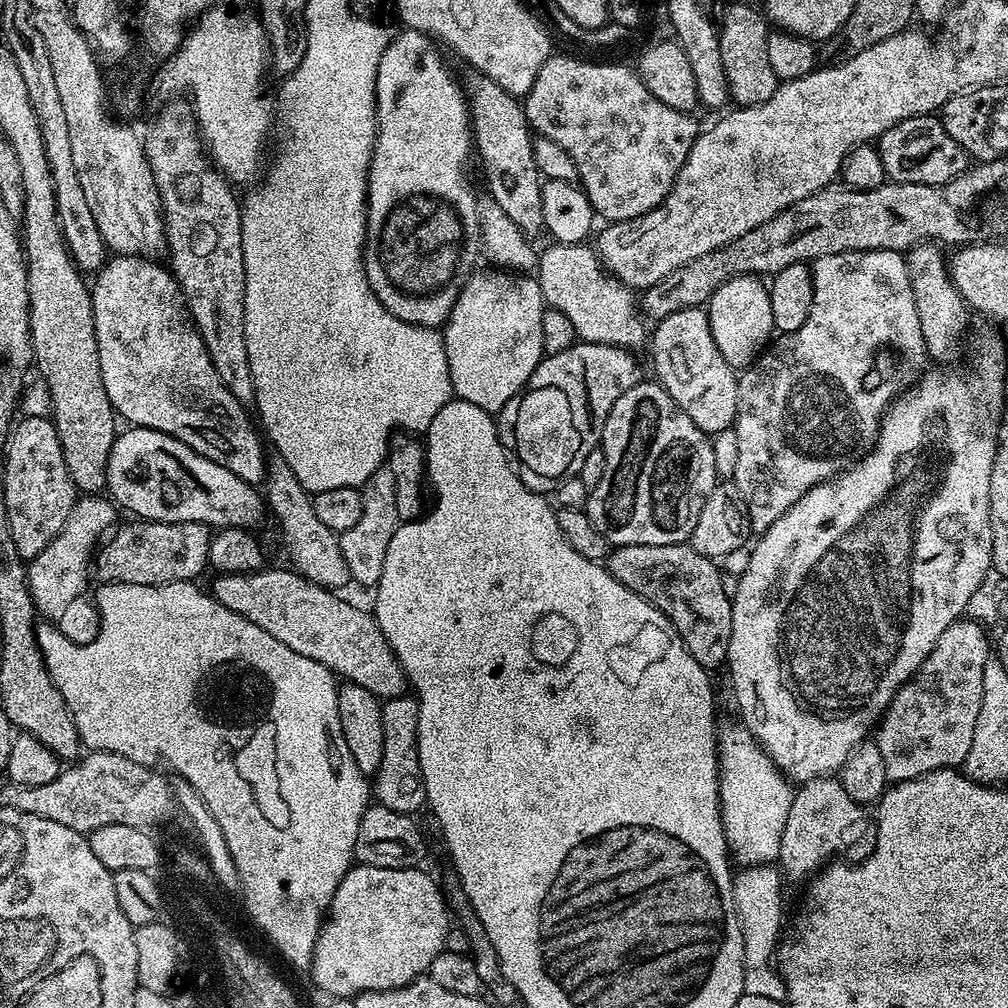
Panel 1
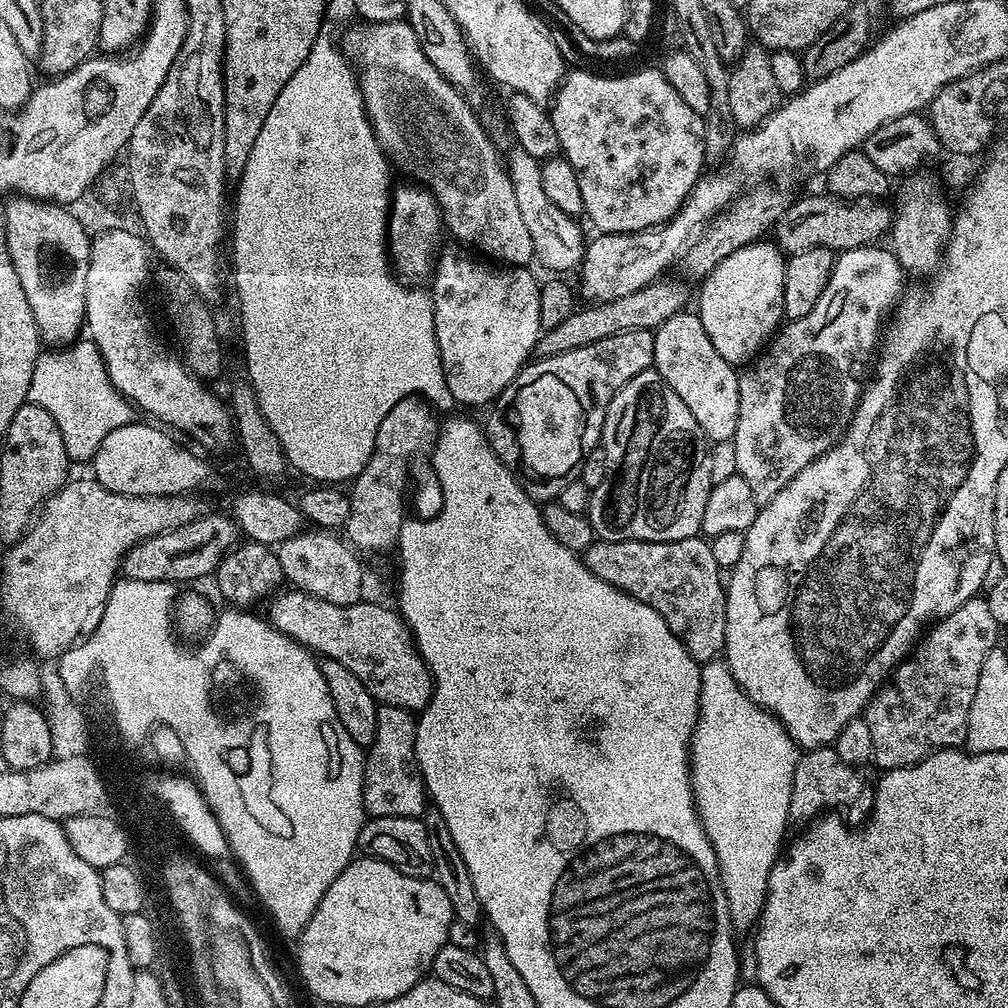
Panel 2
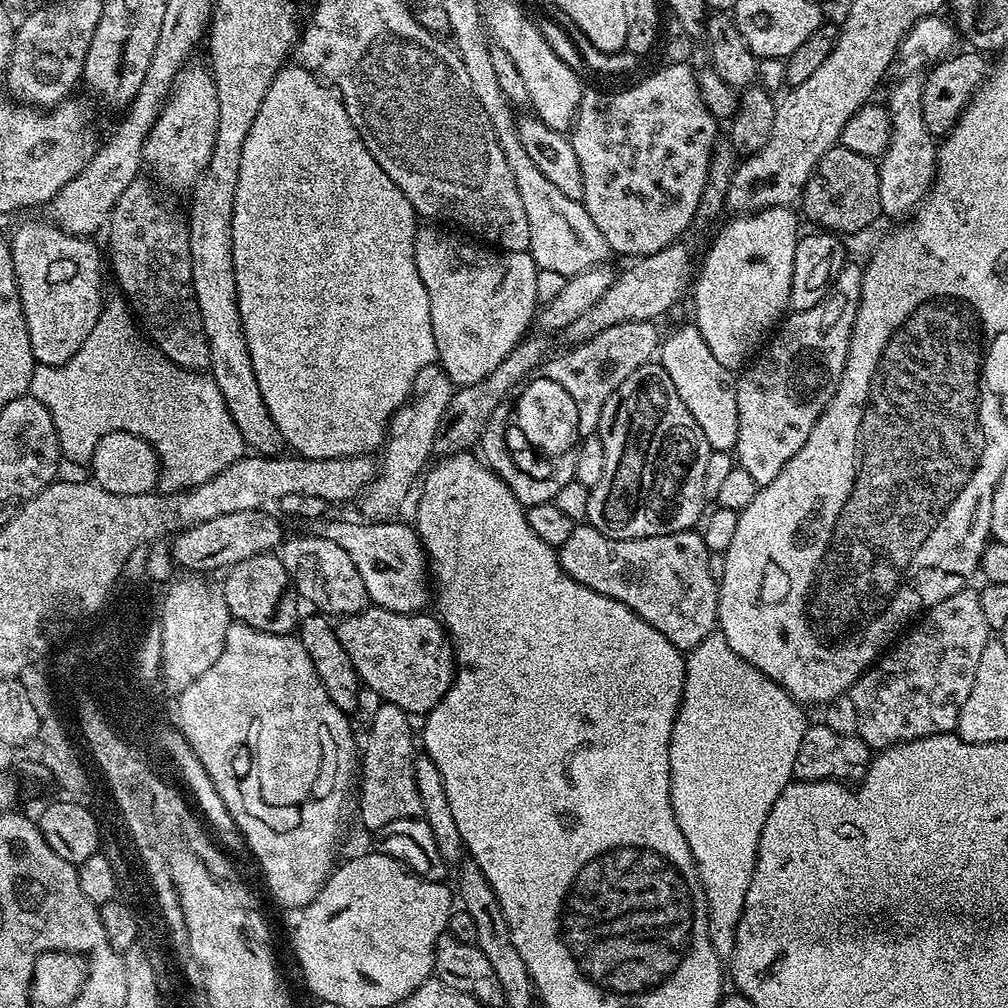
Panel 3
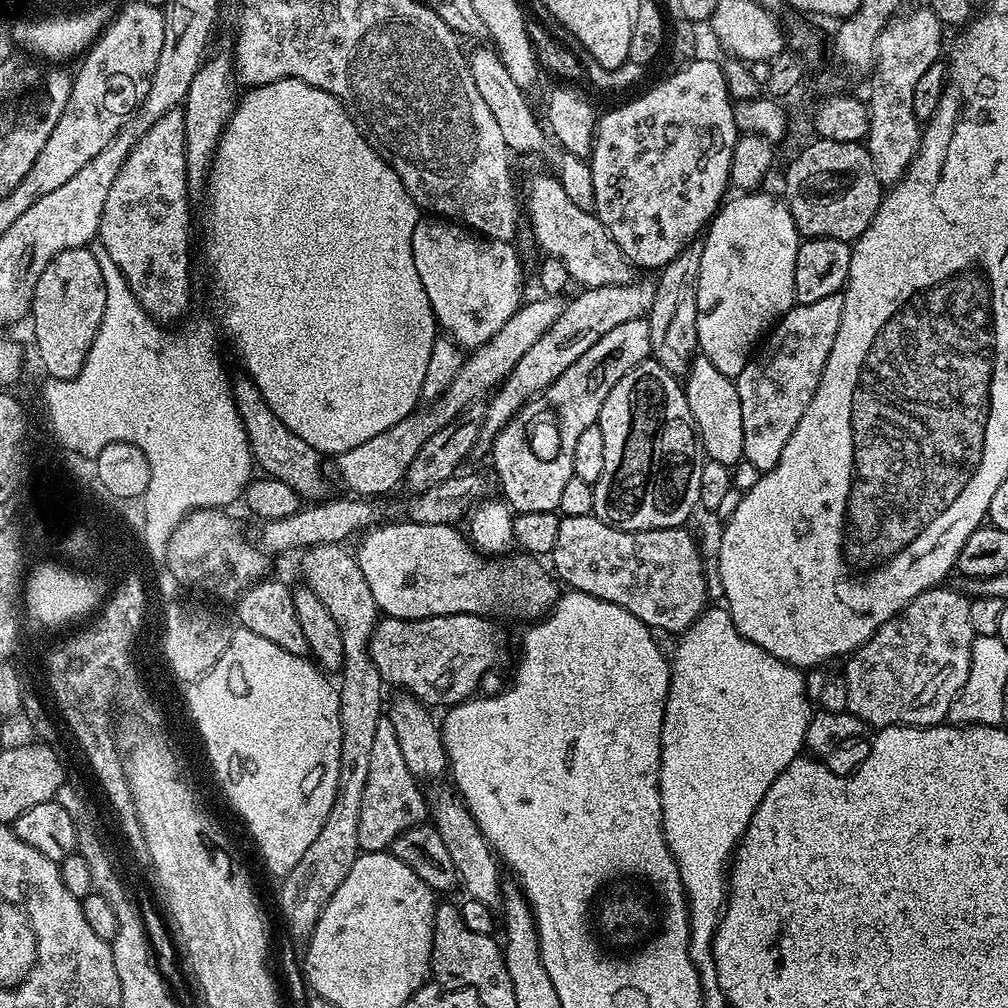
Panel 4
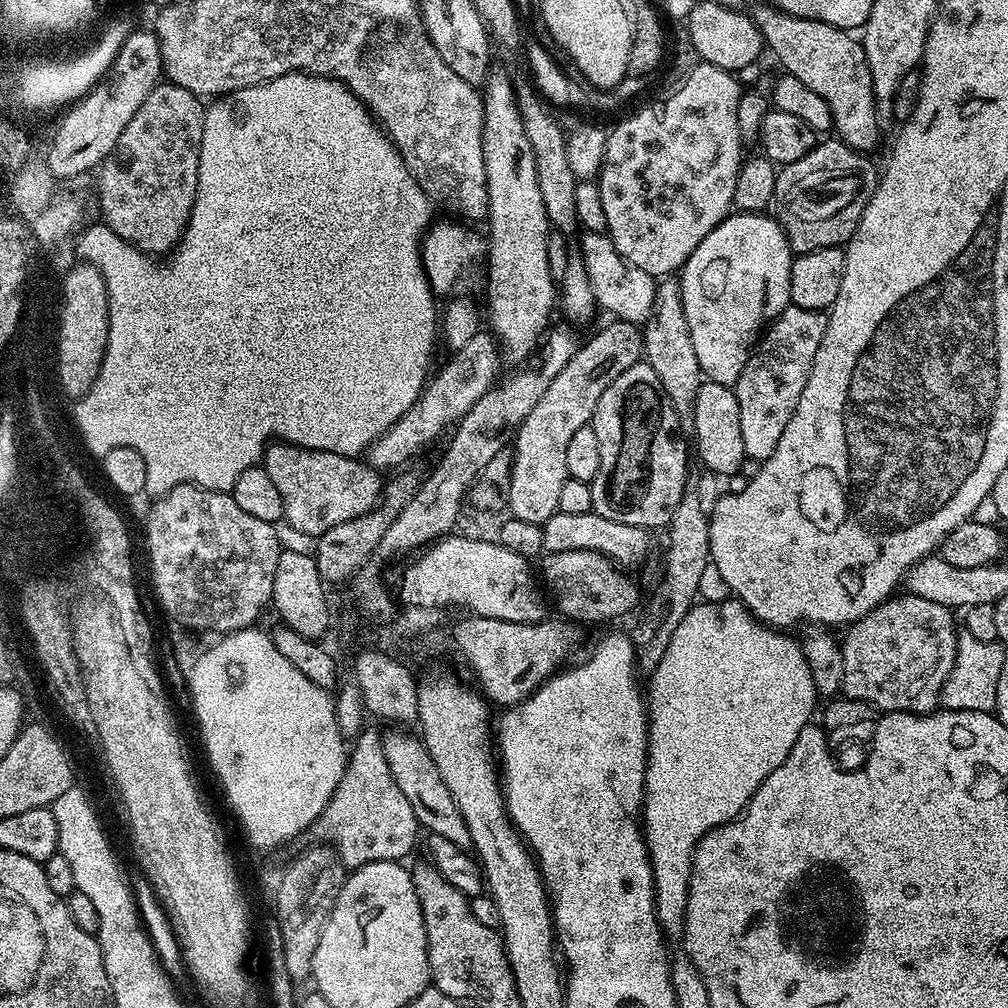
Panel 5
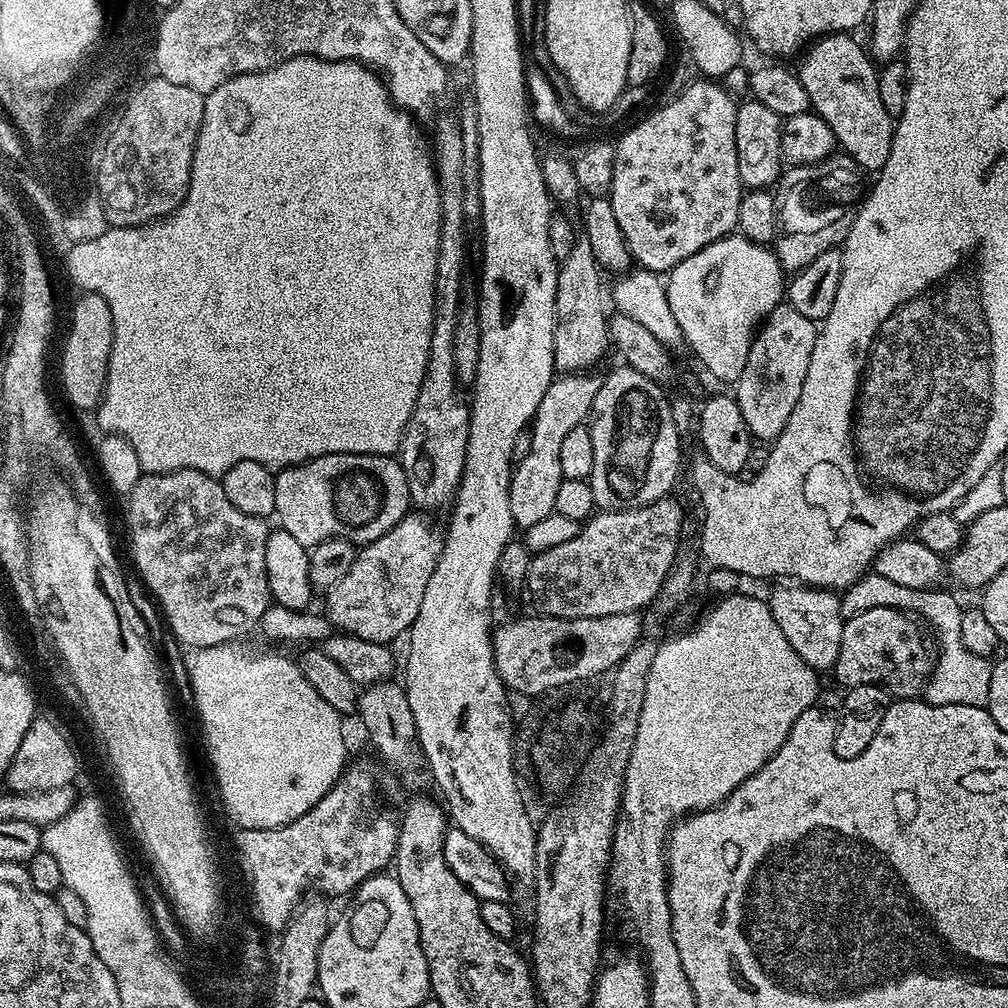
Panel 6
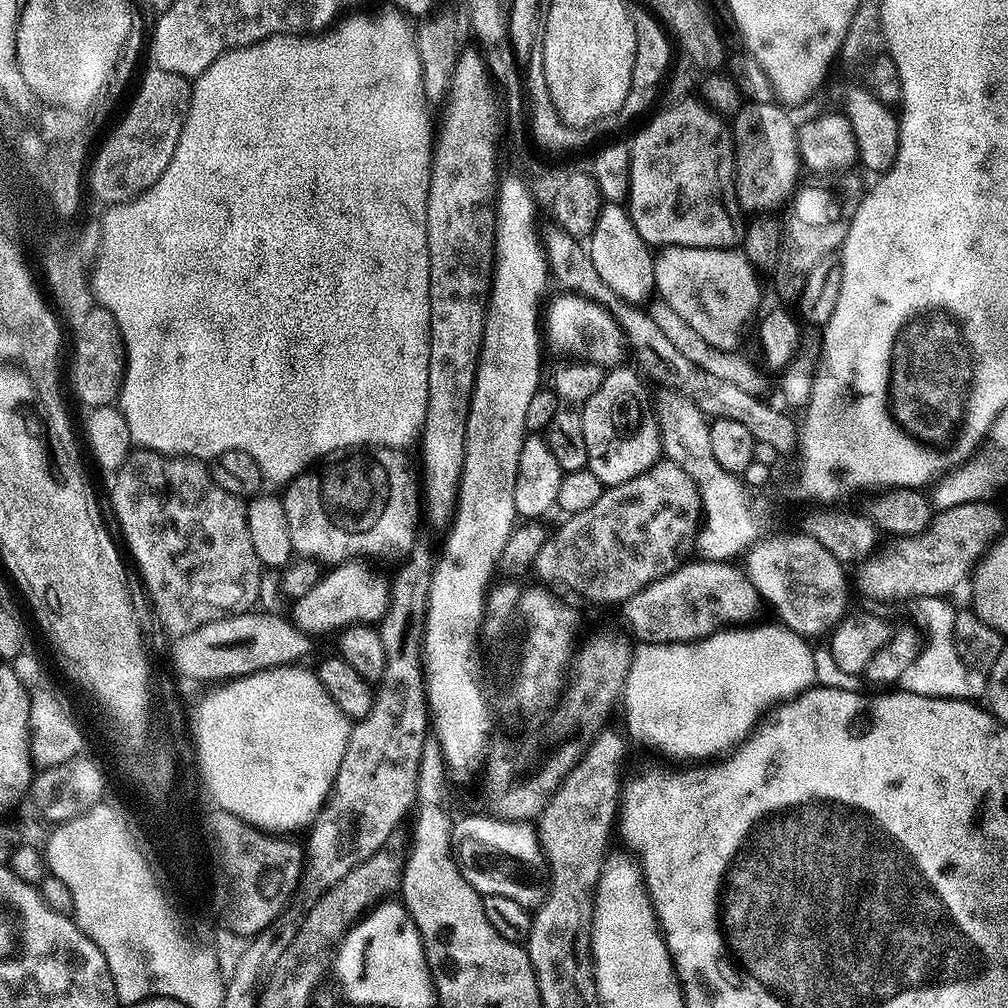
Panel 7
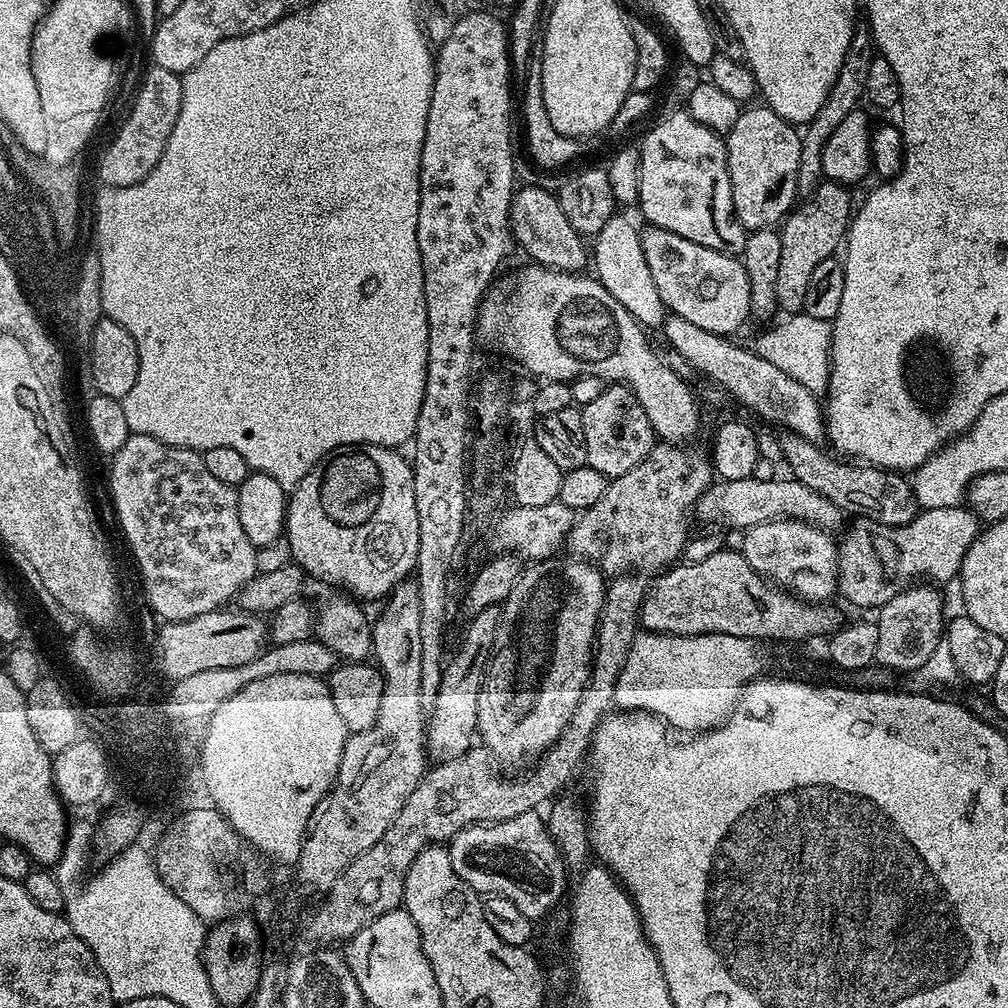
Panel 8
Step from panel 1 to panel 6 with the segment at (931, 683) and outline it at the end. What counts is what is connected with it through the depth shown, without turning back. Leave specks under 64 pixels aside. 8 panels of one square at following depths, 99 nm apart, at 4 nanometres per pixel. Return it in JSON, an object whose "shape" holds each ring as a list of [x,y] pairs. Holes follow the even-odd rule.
{"shape":[[[879,604],[874,610],[853,612],[844,622],[834,677],[844,690],[860,688],[863,684],[893,690],[904,684],[905,697],[919,697],[932,675],[934,663],[933,645],[926,632],[924,637],[923,631],[917,617],[901,612],[899,608],[889,608],[887,604]]]}

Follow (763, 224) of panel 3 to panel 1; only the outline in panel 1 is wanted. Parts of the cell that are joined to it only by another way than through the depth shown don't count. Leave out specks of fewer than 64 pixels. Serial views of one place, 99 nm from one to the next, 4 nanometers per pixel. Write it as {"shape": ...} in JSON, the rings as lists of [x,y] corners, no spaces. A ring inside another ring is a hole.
{"shape":[[[752,274],[743,276],[732,276],[708,299],[706,311],[710,322],[710,332],[714,334],[714,342],[718,350],[722,350],[722,358],[734,369],[743,370],[756,363],[758,357],[765,351],[766,345],[773,339],[774,314],[770,314],[770,294],[768,293],[765,281]]]}

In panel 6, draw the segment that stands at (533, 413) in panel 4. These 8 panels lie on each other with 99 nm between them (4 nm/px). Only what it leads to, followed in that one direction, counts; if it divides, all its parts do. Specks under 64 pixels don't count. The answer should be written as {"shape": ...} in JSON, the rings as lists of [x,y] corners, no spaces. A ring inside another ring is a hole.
{"shape":[[[560,374],[546,390],[538,410],[532,417],[530,454],[515,465],[510,482],[510,514],[513,525],[523,530],[534,526],[550,513],[555,512],[554,498],[558,498],[558,486],[565,479],[560,464],[562,442],[574,426],[589,419],[592,403],[600,389],[601,377],[592,374]]]}

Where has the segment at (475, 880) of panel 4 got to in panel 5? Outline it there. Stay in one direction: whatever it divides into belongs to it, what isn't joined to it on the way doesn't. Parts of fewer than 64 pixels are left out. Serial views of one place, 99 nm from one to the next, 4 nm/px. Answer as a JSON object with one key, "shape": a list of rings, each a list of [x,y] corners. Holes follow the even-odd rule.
{"shape":[[[408,730],[388,731],[392,732],[385,731],[382,736],[386,763],[390,765],[390,774],[394,774],[394,782],[398,782],[402,795],[410,802],[421,829],[433,836],[446,838],[446,842],[454,842],[454,846],[471,849],[472,839],[466,818],[462,818],[454,802],[454,794],[446,790],[446,782],[442,782],[442,774],[438,774],[438,766],[434,766],[434,758],[430,758],[423,739],[419,735],[411,736]]]}

